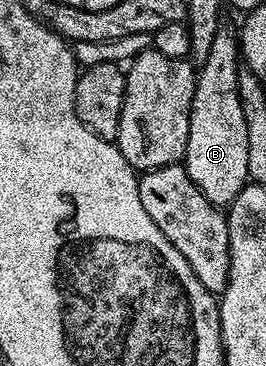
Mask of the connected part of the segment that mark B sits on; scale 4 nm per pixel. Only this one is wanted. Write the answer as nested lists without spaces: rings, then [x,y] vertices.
[[[223,27],[211,42],[211,51],[207,51],[207,59],[199,63],[196,70],[197,82],[195,95],[191,99],[191,115],[189,116],[189,134],[183,164],[192,182],[195,183],[203,195],[213,205],[228,207],[232,205],[235,195],[243,191],[243,187],[250,180],[247,167],[247,119],[243,119],[243,103],[239,99],[239,41],[236,36],[228,33],[228,28]]]

